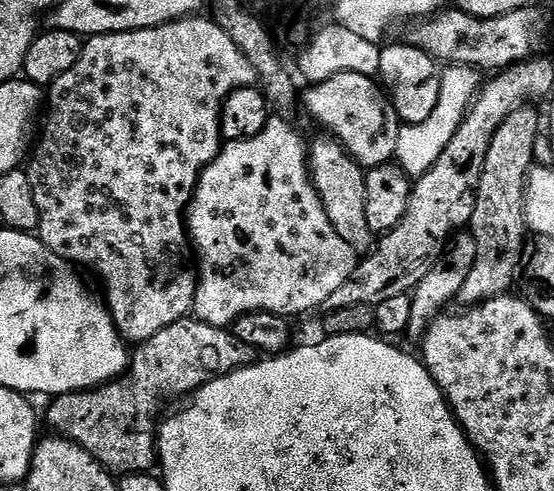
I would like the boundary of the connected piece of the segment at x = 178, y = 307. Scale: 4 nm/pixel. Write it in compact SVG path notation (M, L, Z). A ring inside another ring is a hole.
M202 18L177 19L168 25L152 29L108 33L86 39L82 44L80 61L76 61L76 65L72 65L72 69L68 69L64 77L56 77L56 81L48 88L48 110L40 127L40 138L29 160L30 167L28 163L32 193L36 197L36 209L40 213L36 232L38 238L47 249L65 259L67 263L73 263L82 269L87 267L102 278L102 283L106 286L105 298L108 300L110 314L114 317L119 333L130 345L147 343L149 339L156 337L156 333L160 333L160 329L168 329L168 325L187 318L193 312L199 276L192 262L192 247L188 242L186 208L194 198L194 190L202 171L217 157L224 146L220 133L222 102L228 97L228 93L232 93L238 87L253 87L256 83L254 67L248 61L248 57L240 51L236 41L232 41L232 37L228 37L228 33L224 33L222 26L214 22L213 18Z

